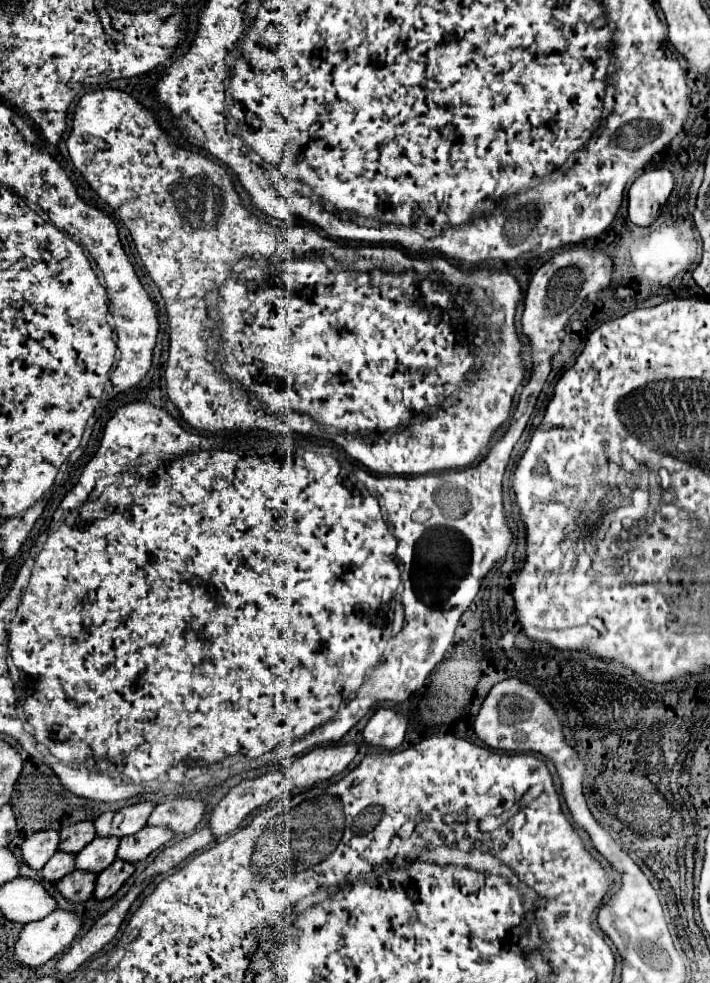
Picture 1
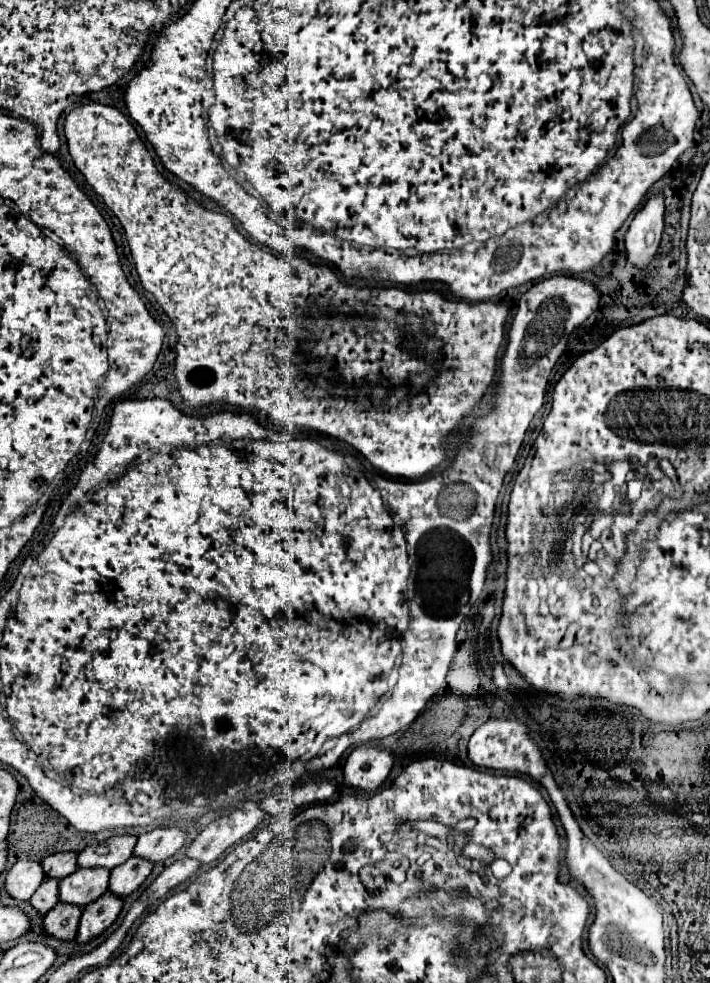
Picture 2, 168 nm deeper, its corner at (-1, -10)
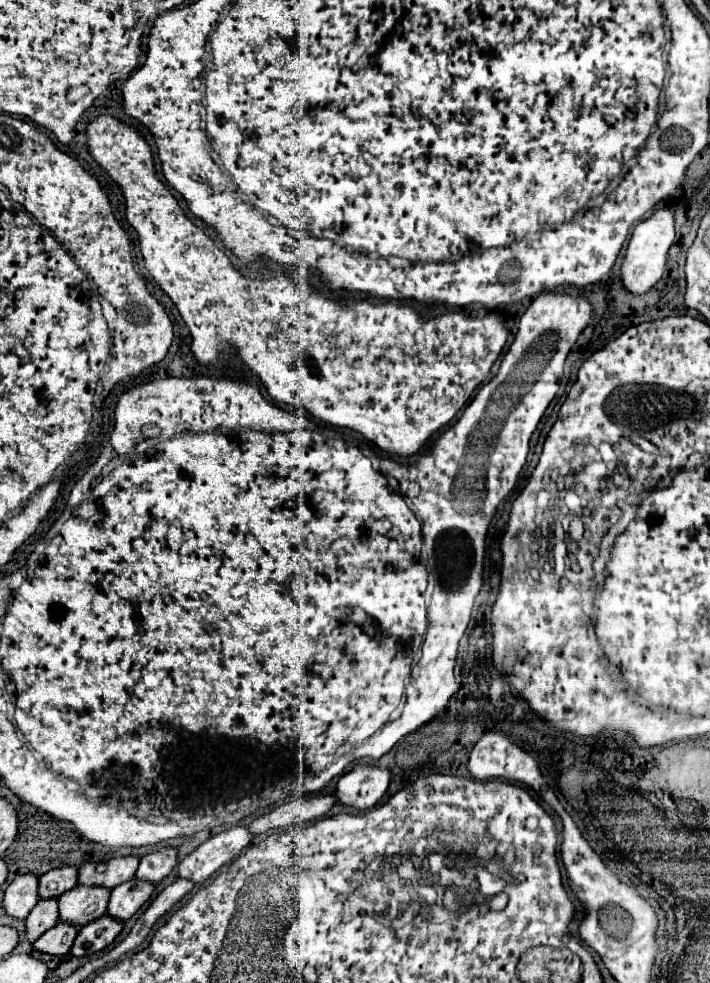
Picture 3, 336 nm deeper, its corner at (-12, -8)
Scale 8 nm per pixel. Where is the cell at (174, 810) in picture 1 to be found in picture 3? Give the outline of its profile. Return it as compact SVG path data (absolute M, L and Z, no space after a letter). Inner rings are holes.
M164 847L164 849L154 851L150 855L144 855L140 859L140 867L136 871L136 879L144 881L144 883L158 885L174 869L176 863L178 863L176 849Z

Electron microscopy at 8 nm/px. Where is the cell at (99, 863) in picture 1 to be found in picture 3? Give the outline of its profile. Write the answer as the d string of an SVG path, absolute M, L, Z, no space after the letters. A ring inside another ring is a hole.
M76 885L74 889L70 889L70 893L58 897L60 921L70 923L74 927L84 927L96 921L98 917L106 915L108 897L110 897L108 889Z

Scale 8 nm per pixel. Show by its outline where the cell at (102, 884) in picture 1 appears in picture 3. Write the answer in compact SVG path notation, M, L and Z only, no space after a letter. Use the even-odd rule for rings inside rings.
M104 915L100 917L100 921L94 921L92 925L86 925L78 931L70 953L74 957L94 955L104 947L108 947L118 937L120 931L122 931L122 923L112 919L110 915Z

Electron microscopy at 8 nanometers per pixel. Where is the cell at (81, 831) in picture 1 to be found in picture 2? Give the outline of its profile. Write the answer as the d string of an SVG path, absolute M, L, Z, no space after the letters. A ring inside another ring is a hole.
M73 851L53 853L43 859L43 871L47 877L63 879L63 877L71 875L75 869L77 869L77 853L73 853Z

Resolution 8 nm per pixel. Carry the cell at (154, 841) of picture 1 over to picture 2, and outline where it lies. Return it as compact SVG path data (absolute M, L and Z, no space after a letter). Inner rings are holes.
M131 855L125 863L121 863L121 867L115 867L111 871L109 891L113 891L119 897L131 895L147 879L151 869L153 863L149 863L149 859L137 859L135 855Z

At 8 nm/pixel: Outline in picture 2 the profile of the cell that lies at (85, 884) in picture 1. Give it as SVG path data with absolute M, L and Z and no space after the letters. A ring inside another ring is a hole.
M57 903L45 915L45 931L59 939L73 939L77 935L81 913L83 909L73 907L73 903Z

